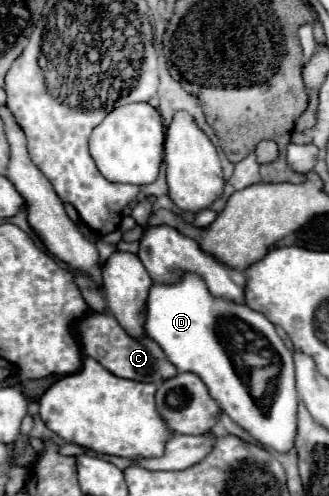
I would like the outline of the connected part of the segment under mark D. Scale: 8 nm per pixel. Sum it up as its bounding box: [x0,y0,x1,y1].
[144,272,298,452]

